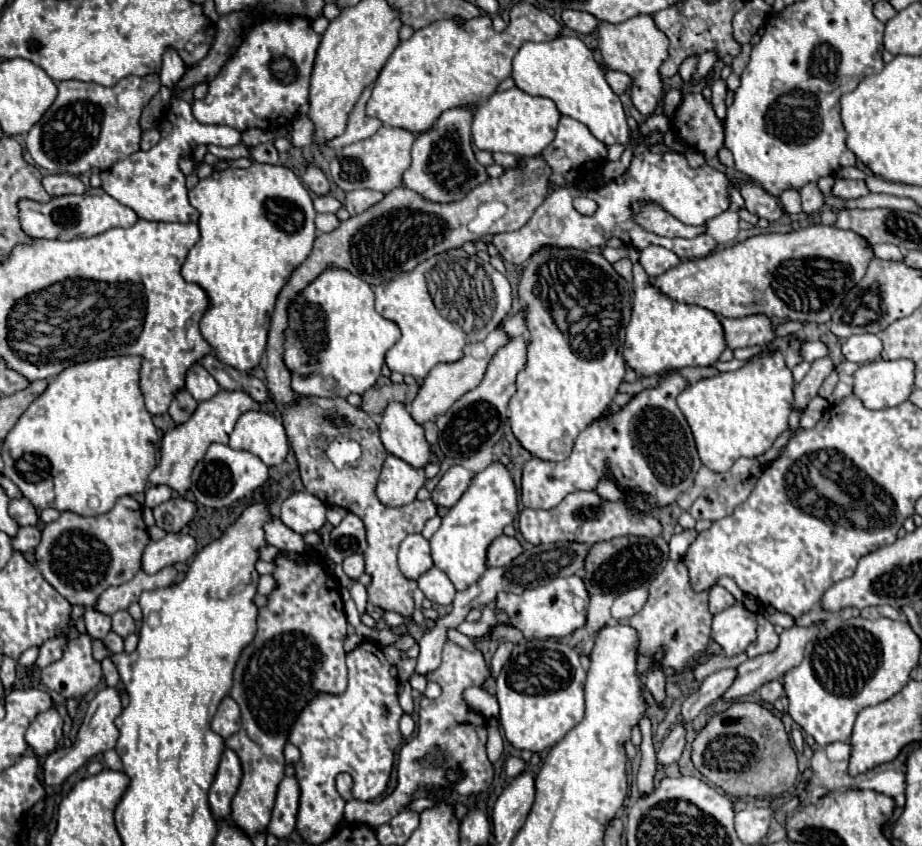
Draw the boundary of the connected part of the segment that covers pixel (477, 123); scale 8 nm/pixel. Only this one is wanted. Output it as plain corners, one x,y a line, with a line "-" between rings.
510,88
506,92
494,92
488,100
478,104
472,120
472,140
480,150
532,158
554,140
558,120
560,112
552,100
528,96
518,88

